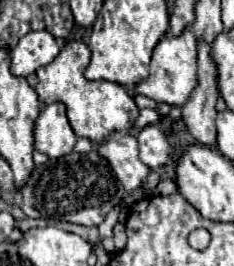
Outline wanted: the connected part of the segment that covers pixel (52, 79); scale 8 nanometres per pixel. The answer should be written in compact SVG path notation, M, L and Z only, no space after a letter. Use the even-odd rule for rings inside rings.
M84 42L66 44L48 66L36 72L40 80L36 92L38 96L48 96L44 98L44 102L56 102L56 100L64 102L74 134L88 138L92 144L100 146L114 132L128 132L134 126L138 106L134 102L134 96L124 86L116 82L104 82L104 80L98 82L86 80L84 70L88 68L88 64L90 64L90 50Z

